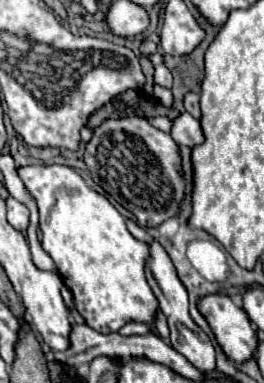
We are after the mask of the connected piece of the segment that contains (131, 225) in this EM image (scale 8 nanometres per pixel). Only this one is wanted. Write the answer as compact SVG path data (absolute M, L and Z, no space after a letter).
M127 219L126 225L130 233L138 240L143 241L147 244L150 244L150 241L153 241L153 238L146 232L146 230L137 225L130 219Z

